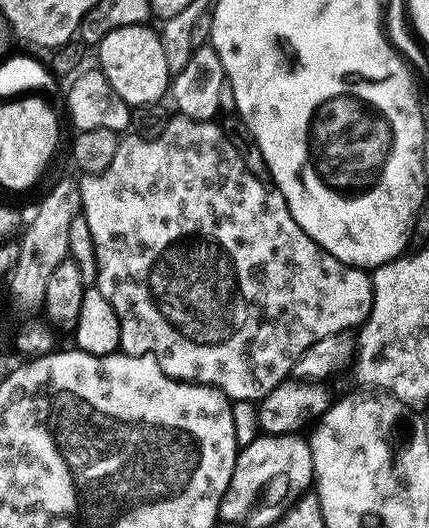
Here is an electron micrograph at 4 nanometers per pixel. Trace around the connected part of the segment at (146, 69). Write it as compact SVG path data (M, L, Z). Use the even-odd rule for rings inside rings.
M149 24L123 26L119 30L111 30L95 45L96 63L101 73L111 82L115 94L123 98L130 106L155 104L162 99L161 95L171 88L171 73L167 66L167 54L163 54L161 33Z

